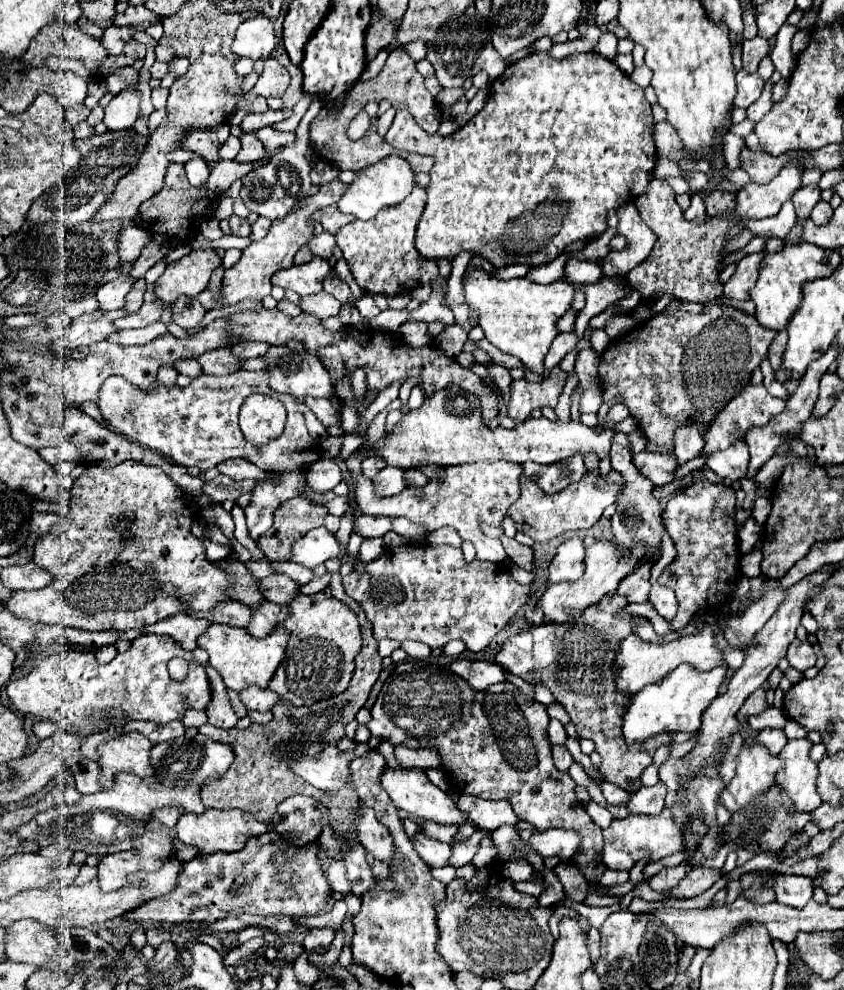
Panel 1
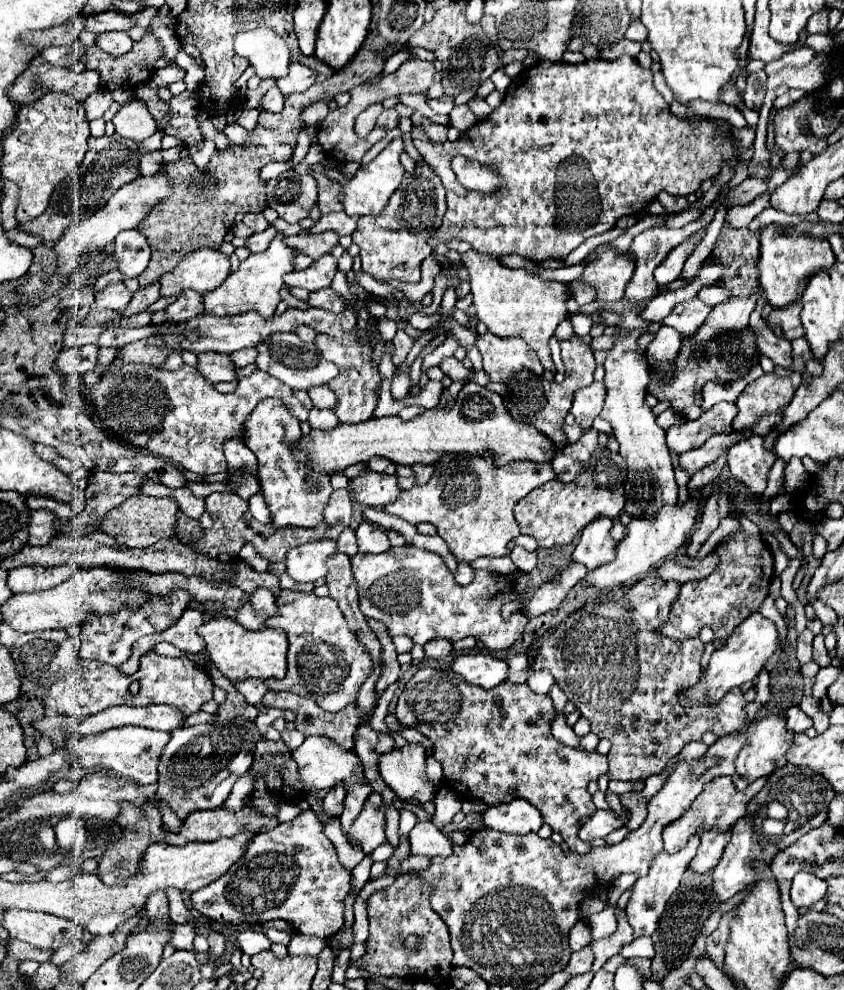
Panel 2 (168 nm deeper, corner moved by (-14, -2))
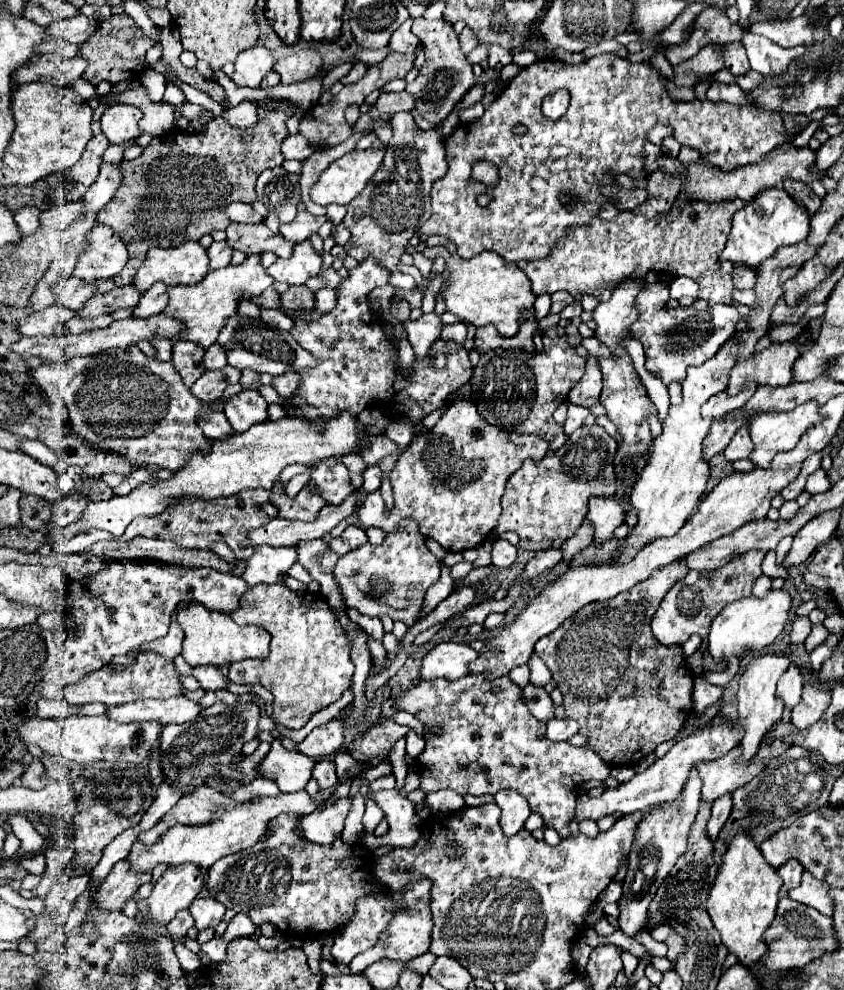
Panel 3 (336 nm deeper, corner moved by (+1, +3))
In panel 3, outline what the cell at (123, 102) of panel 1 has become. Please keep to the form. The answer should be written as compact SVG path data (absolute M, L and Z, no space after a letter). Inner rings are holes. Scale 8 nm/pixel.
M119 102L115 106L105 108L101 118L101 130L111 144L125 144L141 134L139 130L141 118L143 118L141 108Z

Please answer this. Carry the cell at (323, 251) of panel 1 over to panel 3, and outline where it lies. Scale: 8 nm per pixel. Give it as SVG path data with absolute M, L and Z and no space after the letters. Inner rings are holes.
M263 222L261 224L231 224L227 228L227 242L233 250L245 254L273 252L279 258L289 258L295 244L289 244L281 234L273 234Z

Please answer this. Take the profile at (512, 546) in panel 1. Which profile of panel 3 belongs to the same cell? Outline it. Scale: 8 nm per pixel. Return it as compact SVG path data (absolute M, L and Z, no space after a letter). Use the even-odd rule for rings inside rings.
M497 538L493 542L493 550L491 550L491 564L495 568L509 568L517 558L517 548L513 544L509 544L503 538Z

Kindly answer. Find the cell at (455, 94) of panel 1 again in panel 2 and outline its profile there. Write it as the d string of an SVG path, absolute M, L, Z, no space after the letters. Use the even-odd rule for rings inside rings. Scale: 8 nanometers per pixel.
M444 95L444 97L440 97L440 99L428 99L428 105L436 111L436 113L450 113L452 109L454 109L454 99L452 97L448 97L448 95Z

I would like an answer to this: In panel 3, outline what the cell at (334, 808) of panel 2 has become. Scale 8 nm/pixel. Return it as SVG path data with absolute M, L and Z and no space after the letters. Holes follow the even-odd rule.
M323 758L313 768L313 778L319 782L319 788L331 788L337 782L335 762L331 758Z

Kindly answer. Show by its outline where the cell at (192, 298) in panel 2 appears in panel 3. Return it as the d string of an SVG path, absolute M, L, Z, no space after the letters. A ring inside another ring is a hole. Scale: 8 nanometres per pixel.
M153 284L145 294L141 294L141 300L137 308L133 308L133 316L147 318L159 314L167 304L167 286L165 284Z

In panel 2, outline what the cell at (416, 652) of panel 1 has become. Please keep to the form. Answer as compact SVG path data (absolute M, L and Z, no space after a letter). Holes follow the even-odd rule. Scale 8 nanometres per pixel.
M434 639L424 645L424 651L426 651L428 659L440 659L440 657L446 657L452 653L452 643L446 639Z

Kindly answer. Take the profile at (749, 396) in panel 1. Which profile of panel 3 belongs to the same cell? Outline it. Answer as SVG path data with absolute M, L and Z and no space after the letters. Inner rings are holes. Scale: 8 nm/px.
M773 342L759 354L751 354L745 360L737 360L731 370L727 394L735 396L741 390L741 384L747 380L757 382L759 386L785 386L793 378L793 364L799 358L795 342Z

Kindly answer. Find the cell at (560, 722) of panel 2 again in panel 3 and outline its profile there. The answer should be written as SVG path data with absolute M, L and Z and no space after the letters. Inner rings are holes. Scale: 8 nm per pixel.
M527 684L521 692L527 708L531 710L531 714L541 720L541 722L547 722L553 718L553 702L549 698L549 694L541 688L541 686L535 686L535 684Z

